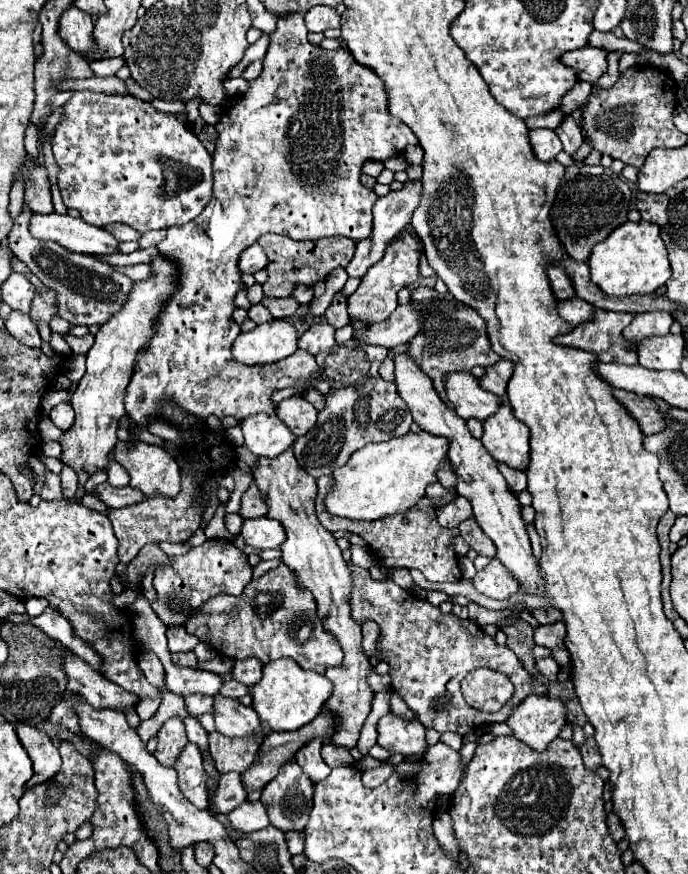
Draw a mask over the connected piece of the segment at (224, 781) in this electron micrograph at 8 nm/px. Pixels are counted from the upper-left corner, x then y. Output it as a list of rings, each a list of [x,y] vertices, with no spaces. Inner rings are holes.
[[[230,772],[230,774],[222,774],[210,804],[214,806],[214,814],[228,814],[244,800],[246,800],[246,790],[240,782],[240,774]]]

